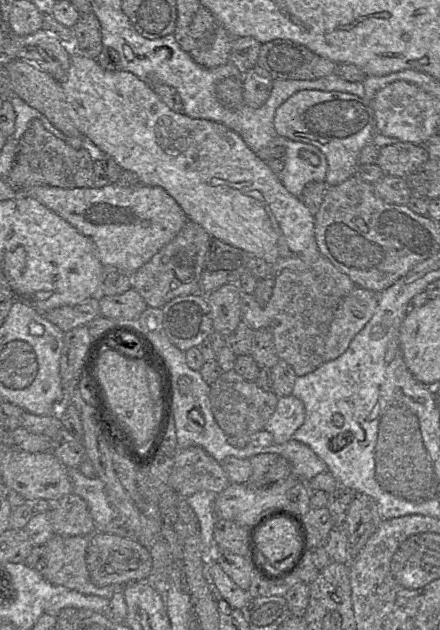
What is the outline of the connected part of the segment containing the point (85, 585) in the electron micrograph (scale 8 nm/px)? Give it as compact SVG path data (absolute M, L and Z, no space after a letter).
M54 534L45 545L46 565L40 573L53 585L111 599L115 591L122 588L111 585L98 587L91 582L86 566L88 545L89 536Z

